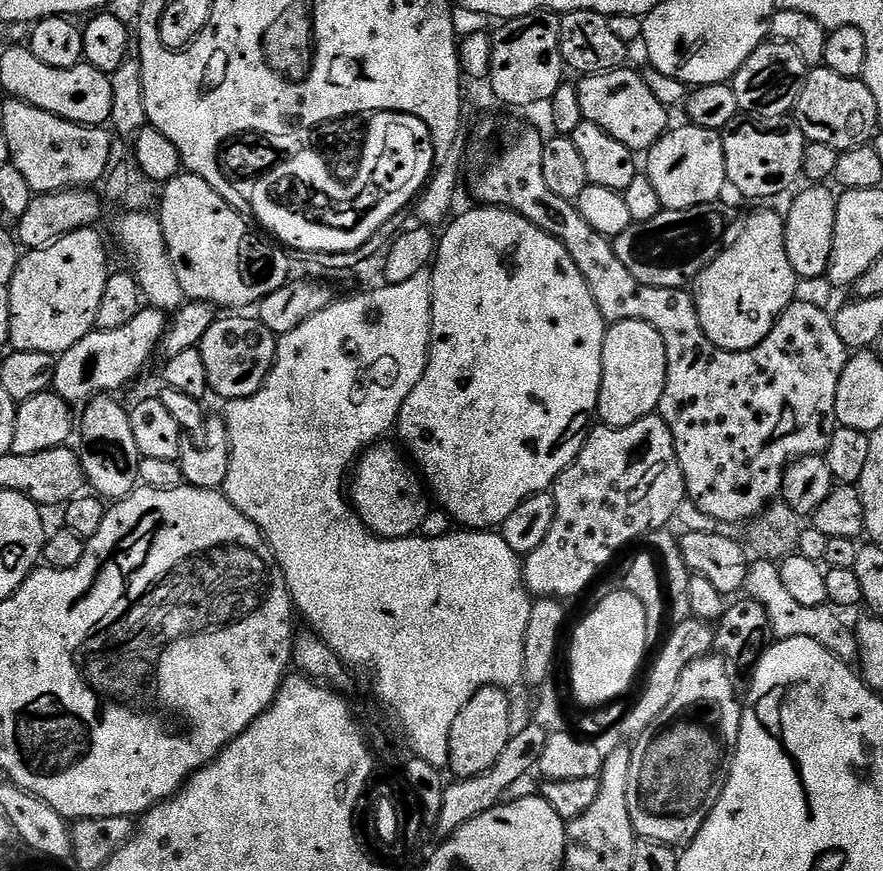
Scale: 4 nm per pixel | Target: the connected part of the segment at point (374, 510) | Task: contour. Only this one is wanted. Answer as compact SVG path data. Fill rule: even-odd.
M388 443L373 444L360 457L350 480L350 503L356 509L356 515L371 532L383 536L385 540L400 540L404 536L414 536L420 532L422 522L430 510L429 493L421 477L402 455L401 449Z

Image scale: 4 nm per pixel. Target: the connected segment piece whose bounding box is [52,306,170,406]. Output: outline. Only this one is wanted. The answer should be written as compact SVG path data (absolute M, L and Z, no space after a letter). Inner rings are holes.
M144 306L138 315L126 322L126 326L118 326L118 330L96 328L86 334L82 342L74 342L70 350L60 353L52 388L73 406L87 402L97 394L119 393L119 388L138 379L140 371L151 362L152 355L157 355L160 341L164 338L164 330L169 323L169 317L160 309Z

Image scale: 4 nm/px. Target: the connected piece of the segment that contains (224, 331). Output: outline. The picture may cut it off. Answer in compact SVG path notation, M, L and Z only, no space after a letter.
M224 314L215 320L200 339L199 349L206 366L208 387L224 402L246 398L266 382L276 360L278 338L252 314Z

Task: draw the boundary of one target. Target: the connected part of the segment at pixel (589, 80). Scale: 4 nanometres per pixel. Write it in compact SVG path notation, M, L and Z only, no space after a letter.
M632 66L616 68L612 72L603 72L597 76L585 76L576 84L578 100L582 102L584 119L594 122L594 126L602 126L610 138L618 138L622 146L637 154L647 153L655 146L665 132L669 131L669 109L654 98L654 90L646 86L643 75L635 72Z

